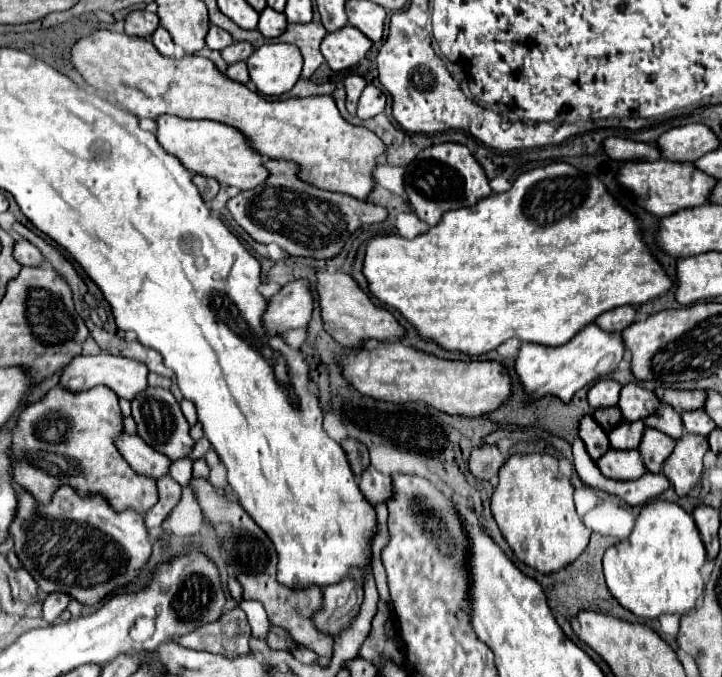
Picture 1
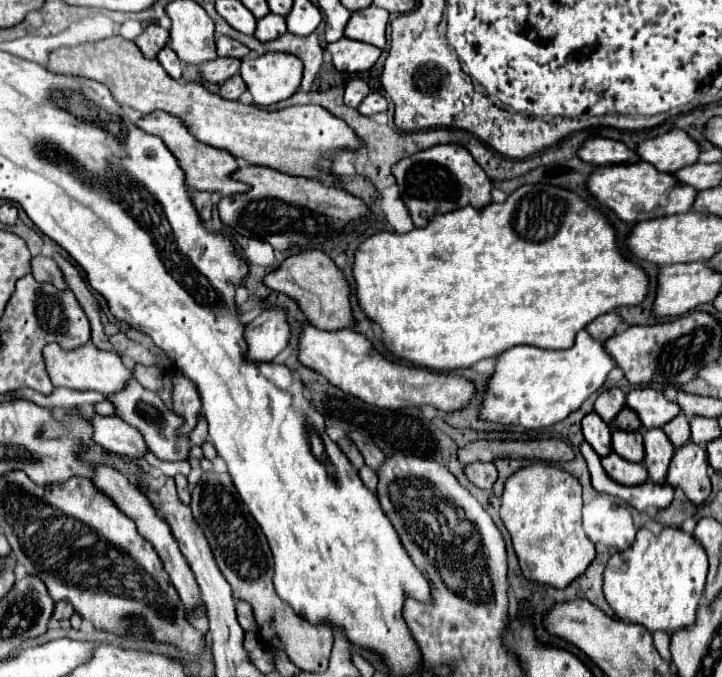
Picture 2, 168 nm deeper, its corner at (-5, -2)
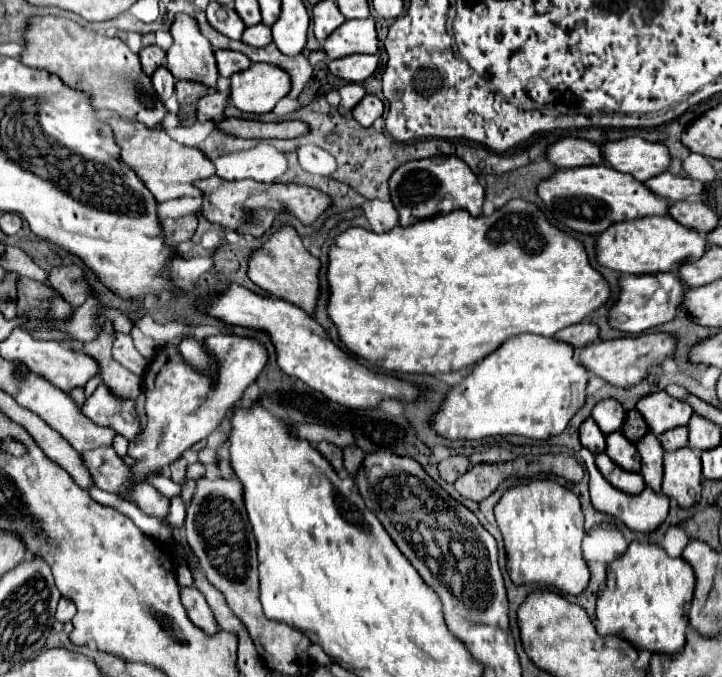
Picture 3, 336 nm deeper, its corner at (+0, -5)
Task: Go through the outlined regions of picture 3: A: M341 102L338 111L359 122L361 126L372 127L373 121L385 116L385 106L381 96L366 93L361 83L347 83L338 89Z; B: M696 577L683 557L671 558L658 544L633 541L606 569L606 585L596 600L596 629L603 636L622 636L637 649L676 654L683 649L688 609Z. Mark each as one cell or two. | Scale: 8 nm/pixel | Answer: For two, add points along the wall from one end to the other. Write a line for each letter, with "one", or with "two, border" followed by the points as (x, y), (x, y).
A: two, border (365, 92), (358, 103), (350, 114)
B: one

